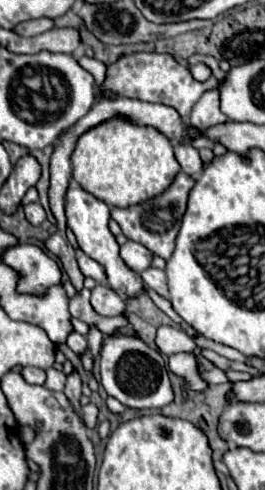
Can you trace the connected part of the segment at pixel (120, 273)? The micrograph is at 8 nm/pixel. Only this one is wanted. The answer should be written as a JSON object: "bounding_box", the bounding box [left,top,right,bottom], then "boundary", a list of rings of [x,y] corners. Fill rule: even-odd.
{"bounding_box":[65,187,143,297],"boundary":[[[69,187],[67,195],[65,195],[65,215],[67,215],[67,225],[75,233],[79,247],[91,259],[99,261],[105,267],[109,287],[115,289],[115,291],[121,289],[121,287],[125,287],[127,295],[131,295],[131,297],[135,297],[137,293],[141,293],[141,289],[143,289],[141,277],[135,275],[135,273],[131,273],[131,269],[127,269],[127,265],[123,265],[123,259],[119,257],[119,245],[117,245],[113,233],[107,227],[107,223],[109,223],[109,207],[103,201],[95,199],[85,189],[81,189],[81,187]]]}

